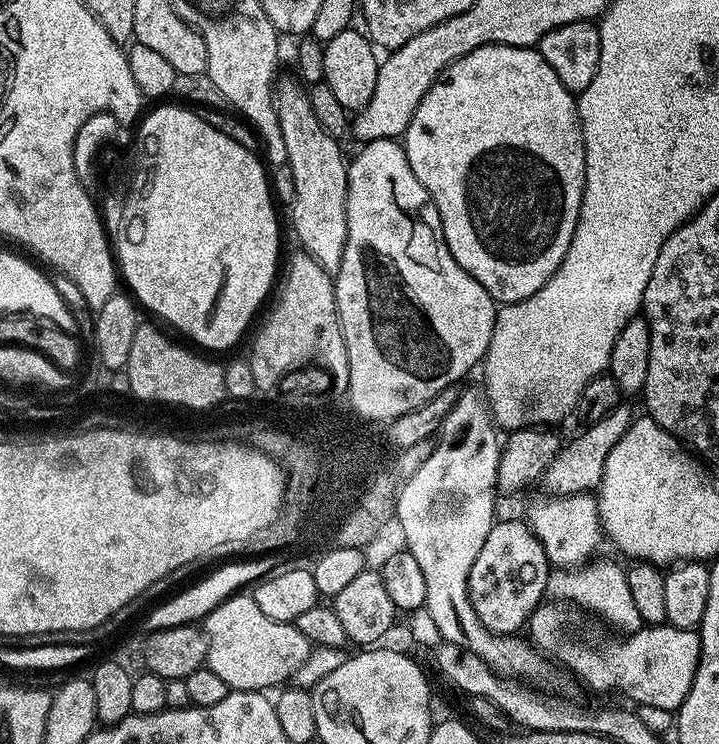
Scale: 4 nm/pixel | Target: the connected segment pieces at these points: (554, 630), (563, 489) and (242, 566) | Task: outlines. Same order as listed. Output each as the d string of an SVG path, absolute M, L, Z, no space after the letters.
M542 602L528 617L526 636L533 648L549 661L561 664L573 672L582 683L596 692L612 692L617 688L633 705L646 704L663 709L667 714L675 713L682 706L686 694L692 688L696 667L700 661L700 634L691 628L675 628L673 624L653 624L627 633L621 639L615 631L609 630L592 613L576 604L567 602Z
M618 406L606 414L598 422L587 425L572 441L565 443L559 454L550 462L550 466L543 474L543 491L550 496L573 496L578 492L587 492L599 489L602 470L606 464L606 454L614 450L614 442L626 434L626 430L631 426L634 413L625 406Z
M274 552L245 560L234 560L234 563L226 564L212 571L208 576L200 579L172 598L167 597L160 603L157 603L152 608L155 608L153 612L145 618L145 626L148 627L148 630L160 631L178 625L201 621L205 616L208 616L209 613L216 609L222 601L241 591L243 589L241 588L242 586L248 582L250 582L249 584L258 582L276 569L279 569L283 565L280 556L279 553Z

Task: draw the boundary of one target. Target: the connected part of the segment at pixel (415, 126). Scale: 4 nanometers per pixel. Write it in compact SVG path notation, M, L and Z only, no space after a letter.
M487 44L478 50L470 50L470 54L458 58L450 67L445 68L430 86L418 110L414 110L414 118L410 118L410 126L404 131L402 143L406 158L410 162L410 170L414 170L418 182L426 186L438 210L442 234L446 238L450 254L454 254L454 262L458 262L458 266L462 266L466 274L473 276L500 306L517 304L518 301L530 298L535 292L542 290L544 283L556 273L558 266L564 261L580 217L586 178L586 154L577 97L568 92L566 86L562 86L562 78L558 78L558 74L550 70L550 62L542 58L540 51L535 47L519 48L505 44Z

